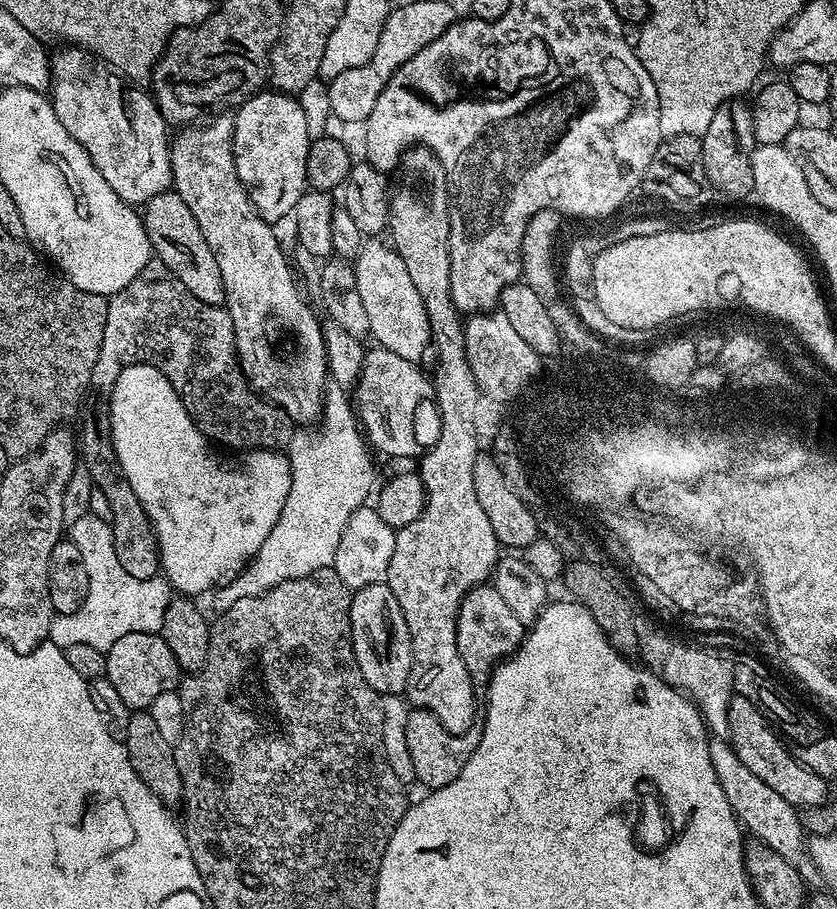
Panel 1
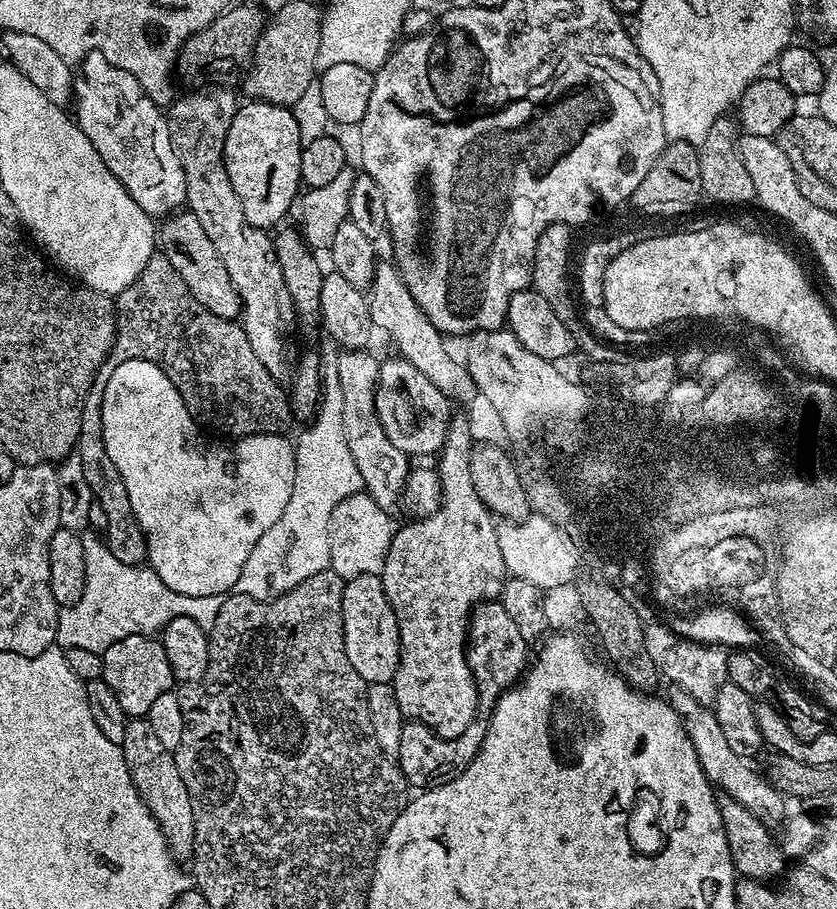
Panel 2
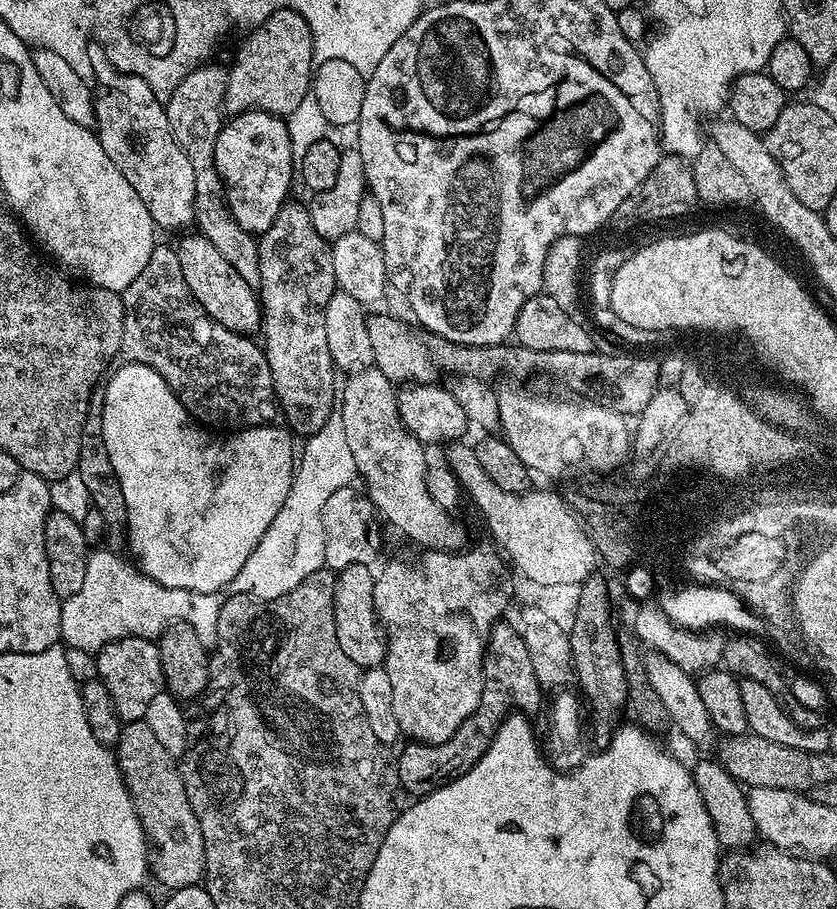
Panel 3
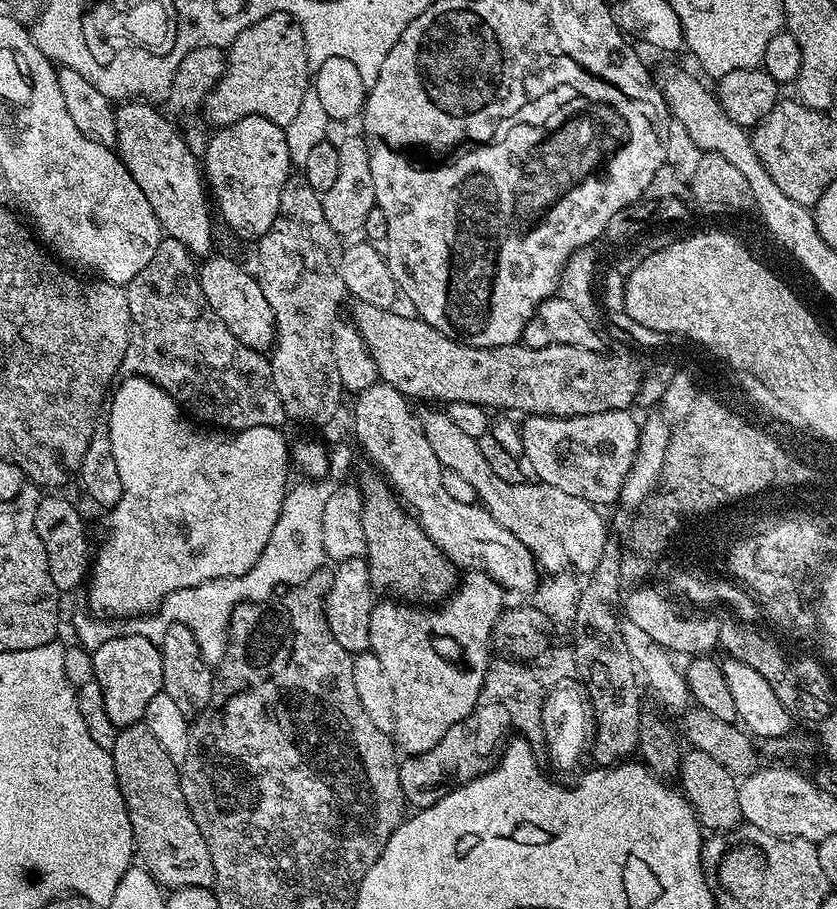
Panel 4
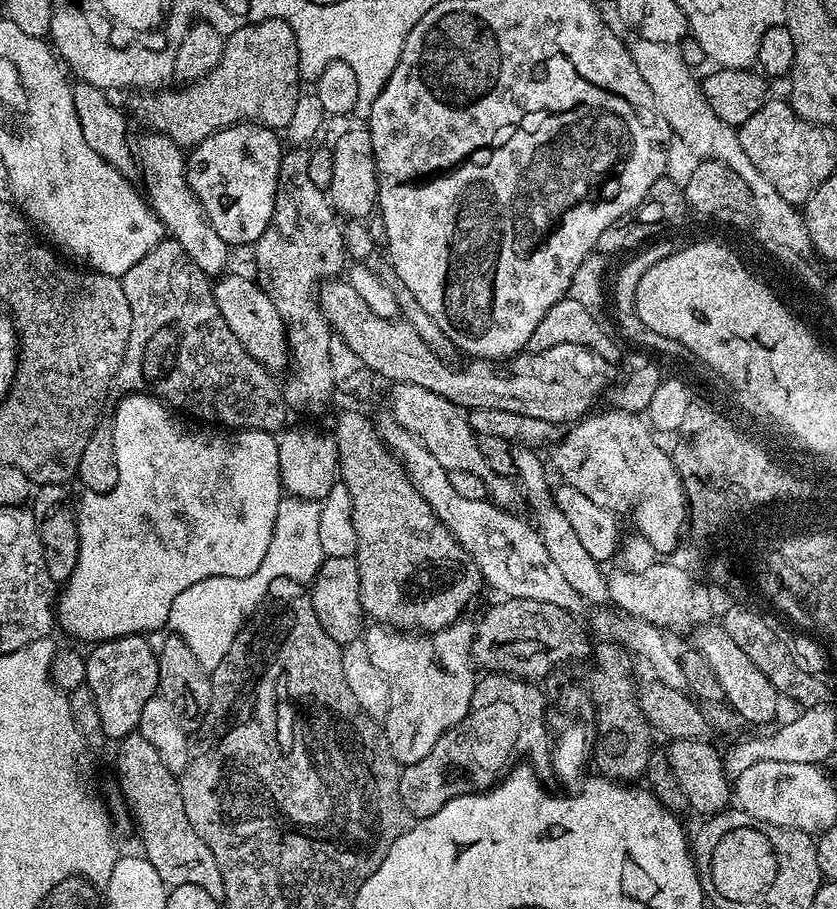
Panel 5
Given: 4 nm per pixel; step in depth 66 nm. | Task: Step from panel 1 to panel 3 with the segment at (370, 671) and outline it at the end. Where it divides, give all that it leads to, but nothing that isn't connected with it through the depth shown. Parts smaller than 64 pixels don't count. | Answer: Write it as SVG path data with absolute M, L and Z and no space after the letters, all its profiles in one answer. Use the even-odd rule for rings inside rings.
M366 564L346 566L336 573L334 586L334 630L338 634L338 646L346 653L346 658L354 662L357 668L378 668L384 662L386 641L384 630L374 610L373 569Z

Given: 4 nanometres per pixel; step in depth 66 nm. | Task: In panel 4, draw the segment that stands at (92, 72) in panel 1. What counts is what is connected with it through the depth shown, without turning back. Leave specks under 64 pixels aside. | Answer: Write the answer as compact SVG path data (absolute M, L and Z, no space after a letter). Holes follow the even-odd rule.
M124 102L116 111L116 143L115 151L126 170L138 182L138 190L146 194L146 202L150 202L150 210L158 218L164 236L173 236L182 246L186 246L193 257L204 258L213 251L212 248L212 218L210 212L210 196L202 179L202 168L198 158L188 149L181 129L175 128L162 113L159 107L148 102Z

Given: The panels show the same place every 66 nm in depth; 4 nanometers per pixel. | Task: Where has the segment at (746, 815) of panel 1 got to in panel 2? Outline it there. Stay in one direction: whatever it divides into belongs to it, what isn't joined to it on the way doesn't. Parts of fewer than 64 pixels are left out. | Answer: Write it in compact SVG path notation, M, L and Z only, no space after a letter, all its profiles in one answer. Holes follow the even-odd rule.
M673 687L671 689L670 703L672 709L680 715L680 720L684 723L686 734L694 746L694 754L698 754L698 762L702 762L702 770L706 778L720 789L729 799L738 802L759 820L773 822L780 815L783 817L785 797L773 784L768 783L767 779L759 771L756 772L746 763L744 757L739 756L729 747L729 742L725 739L724 731L718 726L718 721L711 707L704 706L698 702L689 693L681 688Z

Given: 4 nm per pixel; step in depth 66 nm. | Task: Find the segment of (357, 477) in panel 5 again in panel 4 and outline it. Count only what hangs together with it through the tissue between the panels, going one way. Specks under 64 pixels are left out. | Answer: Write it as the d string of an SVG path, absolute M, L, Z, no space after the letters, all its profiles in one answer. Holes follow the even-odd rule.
M371 474L358 487L364 496L362 502L362 534L366 534L364 556L368 562L370 582L377 593L387 594L392 598L403 598L413 606L432 606L443 601L457 587L457 565L448 559L438 545L422 530L422 526L402 507L399 499L388 487L383 476Z

